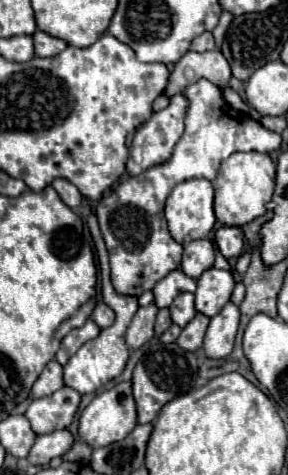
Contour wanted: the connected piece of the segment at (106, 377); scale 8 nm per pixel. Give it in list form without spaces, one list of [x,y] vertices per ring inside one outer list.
[[[94,213],[90,215],[87,225],[96,246],[104,302],[116,312],[116,322],[114,322],[112,326],[104,328],[104,330],[98,334],[98,338],[86,342],[76,354],[72,354],[72,358],[70,358],[68,364],[64,366],[64,384],[70,386],[70,388],[74,388],[74,390],[78,390],[80,394],[92,394],[92,392],[100,390],[104,384],[108,384],[110,380],[114,380],[116,376],[122,374],[122,370],[124,370],[124,366],[126,366],[126,362],[128,362],[128,356],[130,356],[130,348],[128,348],[126,342],[124,342],[124,334],[126,334],[126,328],[128,328],[132,316],[134,316],[136,310],[138,310],[138,298],[122,296],[122,294],[116,294],[116,292],[112,290],[112,284],[110,284],[109,255]]]

